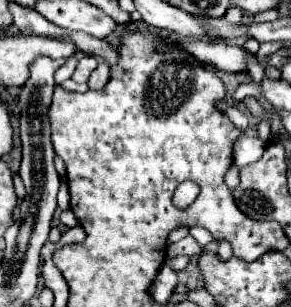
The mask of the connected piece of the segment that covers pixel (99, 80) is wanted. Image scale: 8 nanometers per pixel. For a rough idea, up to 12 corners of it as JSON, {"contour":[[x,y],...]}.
{"contour":[[100,63],[90,79],[88,89],[98,91],[110,79],[110,65]]}

